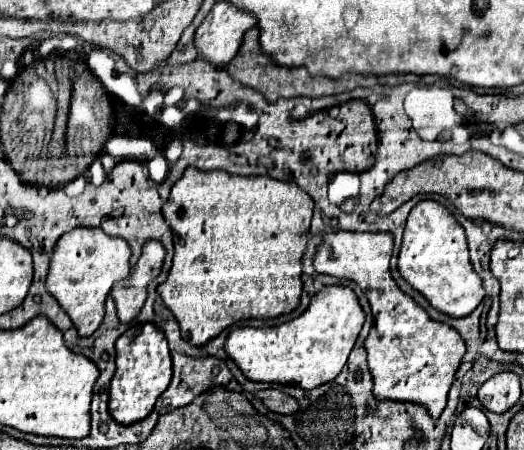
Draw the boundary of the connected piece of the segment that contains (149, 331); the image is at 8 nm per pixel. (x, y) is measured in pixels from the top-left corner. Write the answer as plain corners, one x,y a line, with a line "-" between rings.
136,323
116,341
116,373
110,381
110,415
122,423
130,425
144,419
162,391
172,379
172,355
168,351
168,341
154,323

